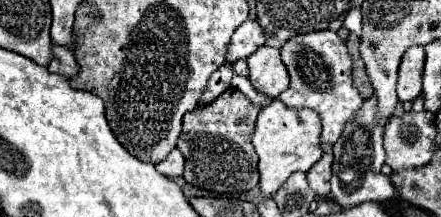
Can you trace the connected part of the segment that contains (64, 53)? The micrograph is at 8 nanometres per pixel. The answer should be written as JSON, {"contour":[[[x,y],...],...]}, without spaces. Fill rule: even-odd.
{"contour":[[[52,46],[54,50],[54,58],[48,66],[50,72],[54,74],[60,74],[60,76],[66,76],[66,78],[74,78],[78,74],[78,62],[74,60],[74,54],[62,46]]]}

